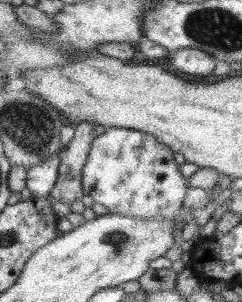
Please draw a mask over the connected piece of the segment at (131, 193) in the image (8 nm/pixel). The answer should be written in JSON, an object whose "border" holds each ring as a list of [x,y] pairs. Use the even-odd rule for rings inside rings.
{"border":[[[109,128],[95,136],[82,171],[82,184],[85,194],[92,197],[94,203],[106,207],[109,213],[146,220],[178,218],[189,190],[187,178],[180,173],[180,165],[174,161],[172,150],[150,133],[128,128]]]}

